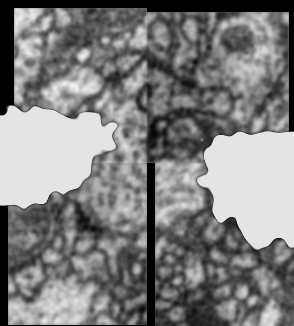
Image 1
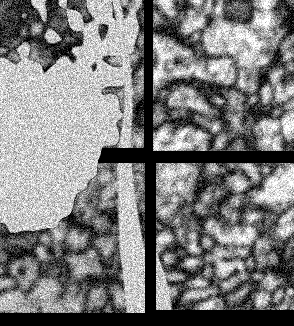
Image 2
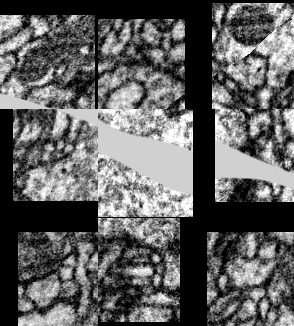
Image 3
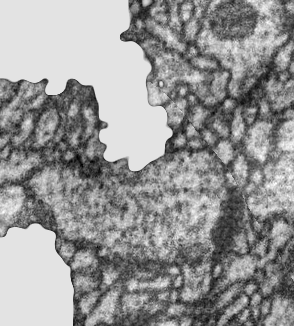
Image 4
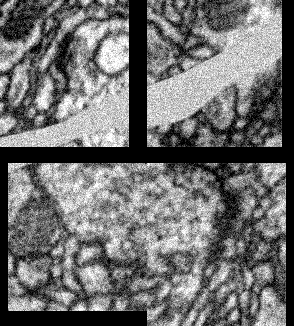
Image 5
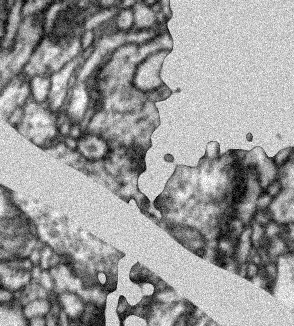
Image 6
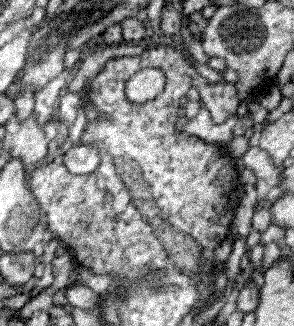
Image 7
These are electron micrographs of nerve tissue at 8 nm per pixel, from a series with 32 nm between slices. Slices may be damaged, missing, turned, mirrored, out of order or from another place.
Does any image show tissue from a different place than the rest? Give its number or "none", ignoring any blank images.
none

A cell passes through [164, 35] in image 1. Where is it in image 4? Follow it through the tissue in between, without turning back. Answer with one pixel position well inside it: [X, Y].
[159, 12]

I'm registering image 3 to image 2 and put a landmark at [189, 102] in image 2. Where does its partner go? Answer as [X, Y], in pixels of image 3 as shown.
[222, 97]

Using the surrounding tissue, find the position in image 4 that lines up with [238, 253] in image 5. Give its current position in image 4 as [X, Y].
[250, 250]

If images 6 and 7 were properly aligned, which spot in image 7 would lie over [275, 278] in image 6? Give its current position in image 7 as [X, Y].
[259, 298]

